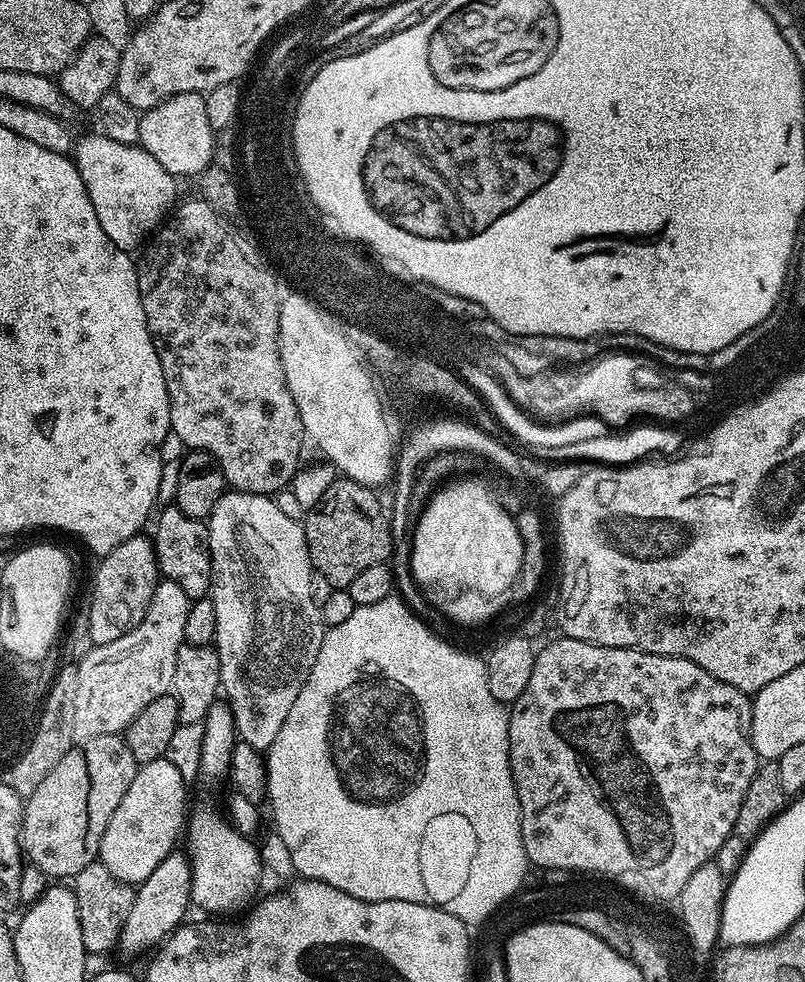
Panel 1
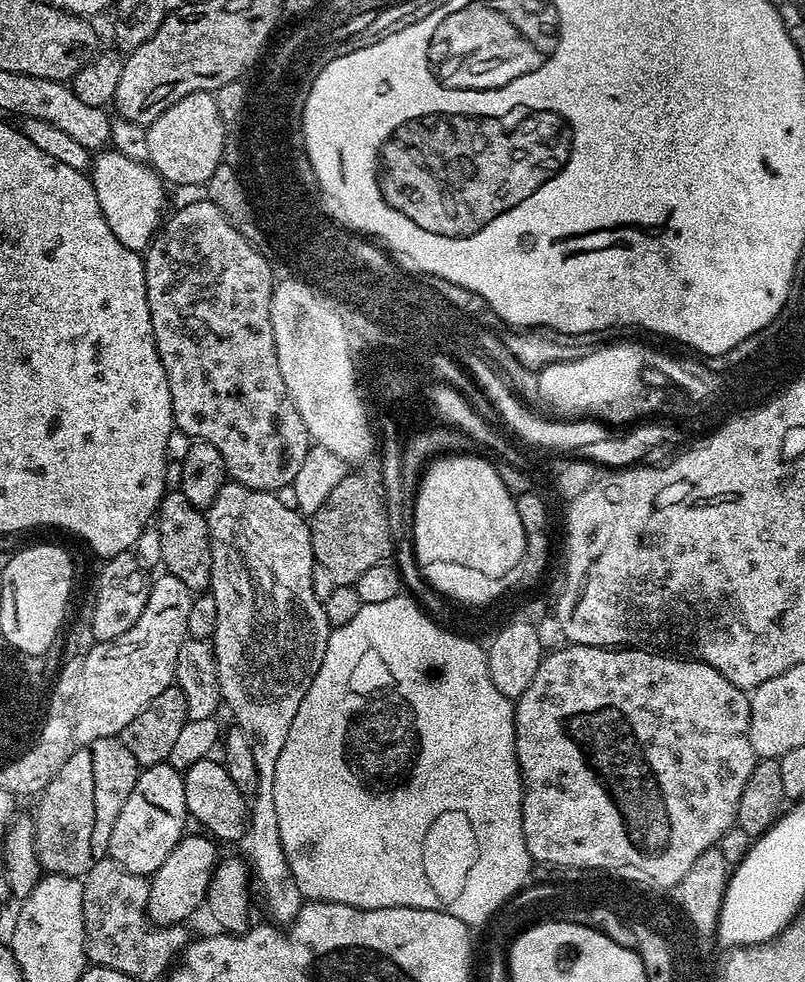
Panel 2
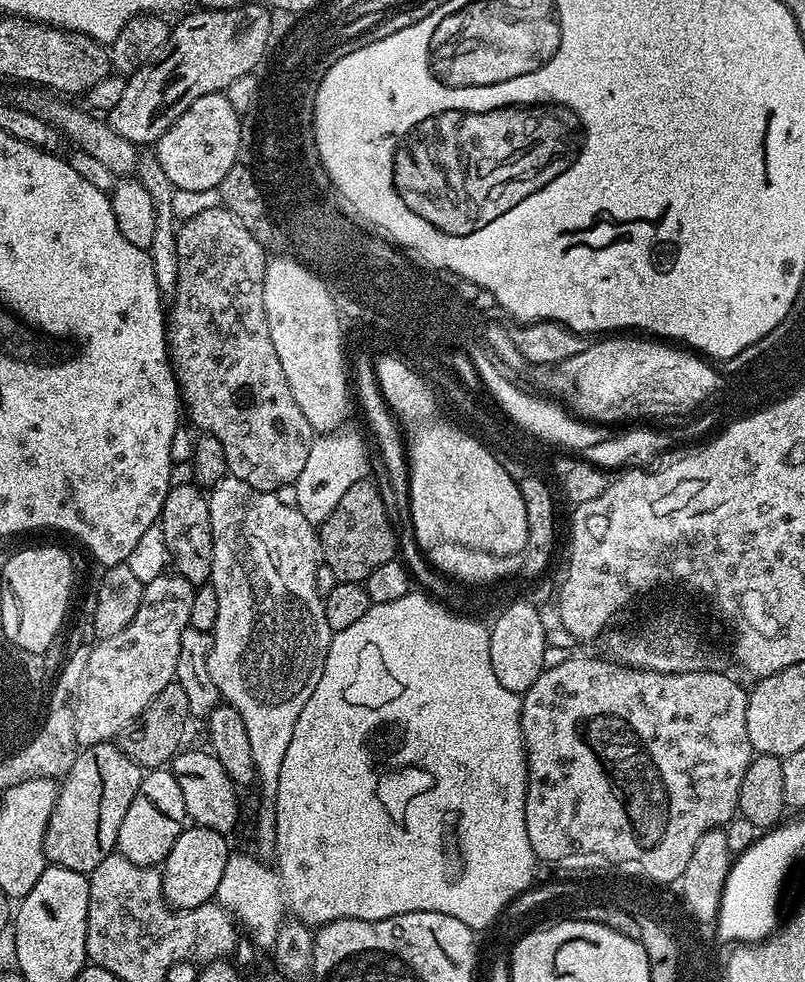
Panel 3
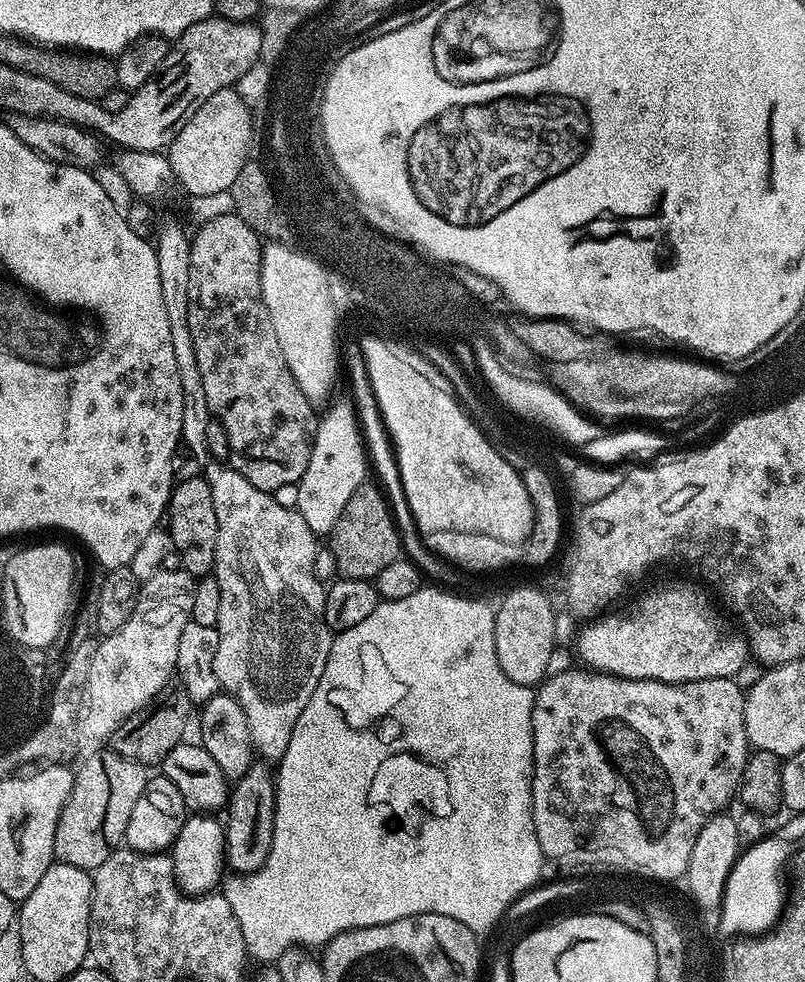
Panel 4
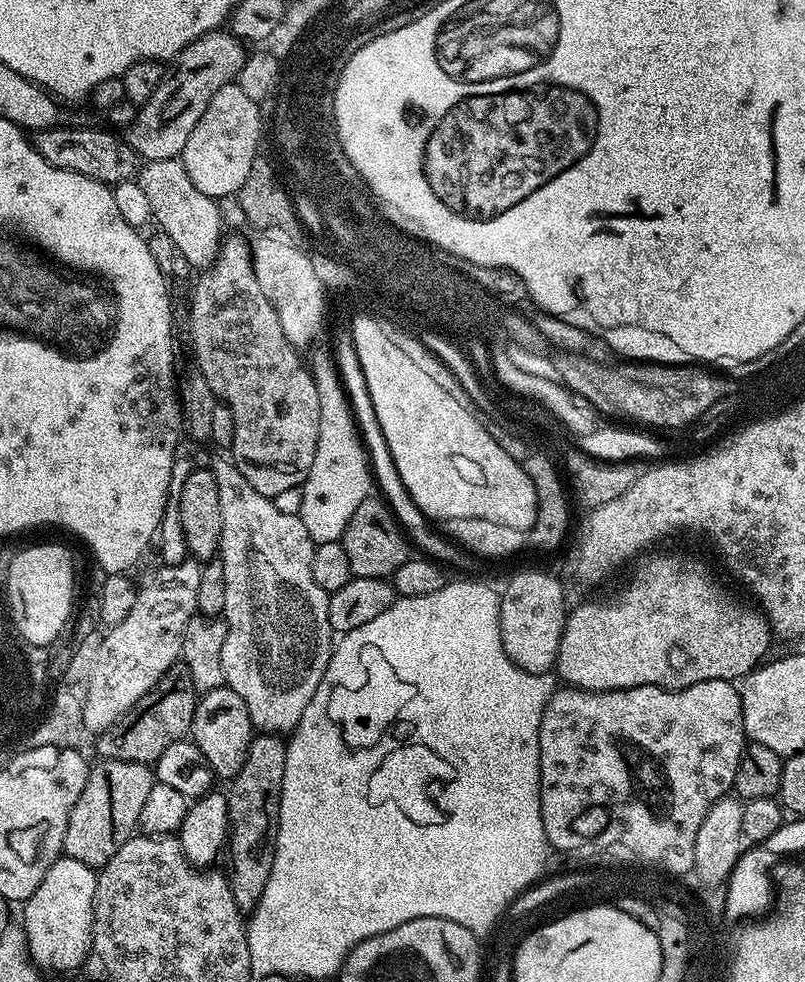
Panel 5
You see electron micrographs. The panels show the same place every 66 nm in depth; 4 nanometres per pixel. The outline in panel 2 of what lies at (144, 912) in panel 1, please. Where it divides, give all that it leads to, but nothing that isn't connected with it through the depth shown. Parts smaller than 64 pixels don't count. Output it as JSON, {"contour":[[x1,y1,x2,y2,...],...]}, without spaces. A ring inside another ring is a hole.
{"contour":[[186,834,170,850,170,858,158,866,158,870,150,877,148,885,148,919,153,925,167,926,170,924,183,925,187,916,196,912,196,907,203,905,208,898,208,887,212,881,212,873,215,872,218,863,216,856,215,839,207,835,192,836]]}

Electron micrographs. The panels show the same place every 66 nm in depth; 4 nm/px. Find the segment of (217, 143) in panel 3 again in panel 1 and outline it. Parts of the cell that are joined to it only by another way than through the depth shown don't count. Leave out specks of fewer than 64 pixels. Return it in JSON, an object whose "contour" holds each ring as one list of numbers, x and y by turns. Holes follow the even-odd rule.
{"contour":[[198,92,178,94,147,109,140,116,139,146,152,154,175,178,199,177,202,169,213,163,216,136,204,101,205,97]]}

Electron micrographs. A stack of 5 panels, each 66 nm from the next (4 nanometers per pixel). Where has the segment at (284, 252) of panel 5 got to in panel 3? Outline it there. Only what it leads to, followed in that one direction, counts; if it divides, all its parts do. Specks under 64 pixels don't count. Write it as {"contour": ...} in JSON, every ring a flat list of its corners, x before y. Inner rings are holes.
{"contour":[[278,256,268,261,264,275,264,301,266,322,270,322,270,338,274,338,274,350,282,362,286,380,290,382,294,400,302,406,302,414,306,414,310,426,317,433,337,431,348,416,350,372,344,369,341,313,333,293,308,275,306,265,287,256]]}

